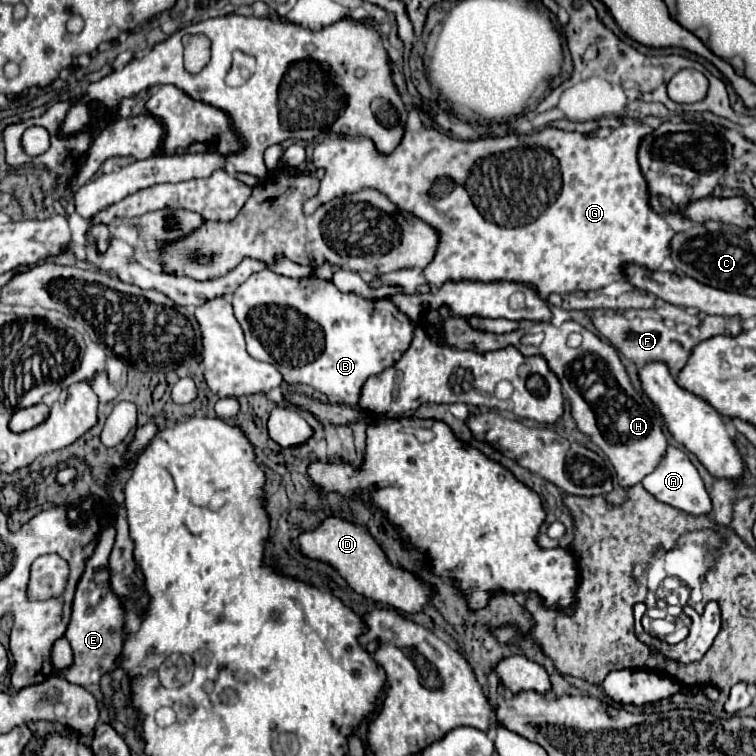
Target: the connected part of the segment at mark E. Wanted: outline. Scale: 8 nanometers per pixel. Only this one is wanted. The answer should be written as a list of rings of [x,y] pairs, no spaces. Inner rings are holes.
[[[109,524],[99,534],[99,544],[97,544],[93,556],[89,558],[89,564],[77,584],[77,592],[75,592],[75,600],[73,600],[71,622],[67,626],[67,640],[73,648],[75,662],[71,668],[63,670],[61,674],[71,684],[77,684],[77,686],[99,684],[101,678],[105,674],[109,674],[113,670],[113,666],[117,664],[117,660],[121,658],[121,650],[123,650],[123,642],[125,642],[125,630],[123,630],[125,628],[125,608],[119,600],[119,596],[109,586],[109,578],[111,578],[109,554],[111,554],[113,540],[115,540],[115,530]],[[89,606],[95,608],[93,614],[85,612]]]

